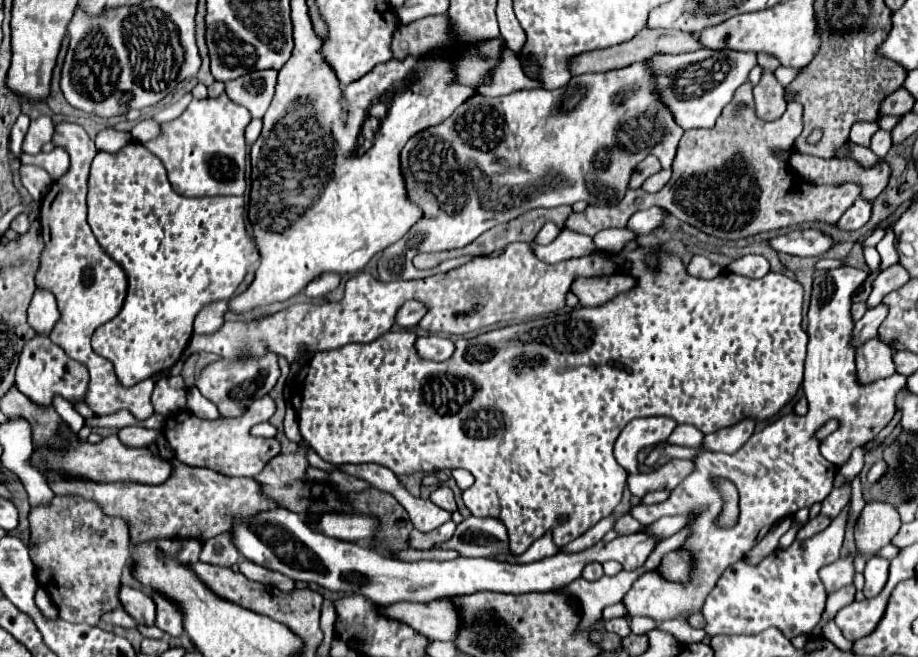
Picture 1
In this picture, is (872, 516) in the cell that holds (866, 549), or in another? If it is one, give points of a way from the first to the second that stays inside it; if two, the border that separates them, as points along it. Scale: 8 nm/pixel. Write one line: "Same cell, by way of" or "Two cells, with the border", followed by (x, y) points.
Same cell, by way of (871, 533)

